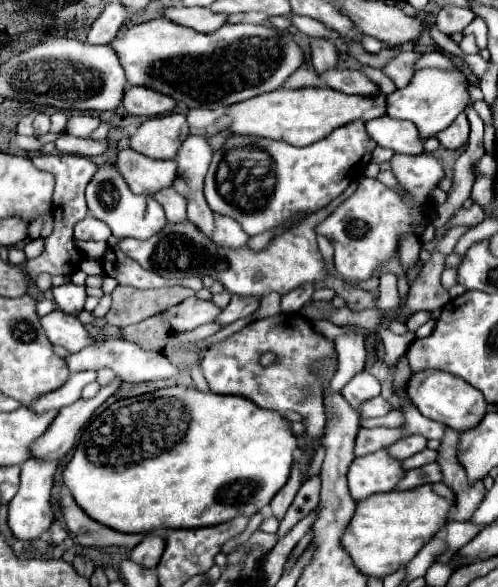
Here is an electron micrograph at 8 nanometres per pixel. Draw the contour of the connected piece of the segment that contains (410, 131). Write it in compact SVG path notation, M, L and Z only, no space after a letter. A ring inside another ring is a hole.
M390 116L374 118L366 122L368 136L382 148L390 148L398 154L422 154L422 140L418 138L416 126L408 120L396 120Z

